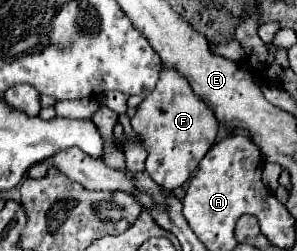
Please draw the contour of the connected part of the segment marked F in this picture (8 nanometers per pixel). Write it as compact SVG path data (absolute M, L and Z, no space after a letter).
M176 70L160 72L156 88L138 104L130 122L148 152L146 172L168 192L180 188L192 176L200 158L212 148L218 134L218 120L214 112L190 90L188 82Z

